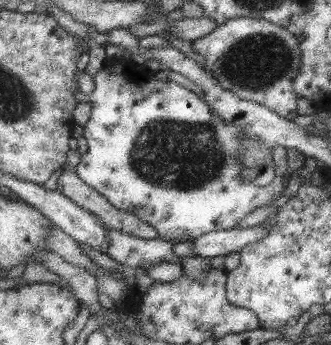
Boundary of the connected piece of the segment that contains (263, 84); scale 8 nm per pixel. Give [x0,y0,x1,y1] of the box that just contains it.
[191,17,302,120]

